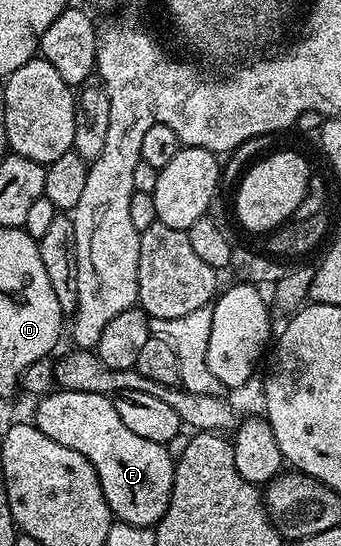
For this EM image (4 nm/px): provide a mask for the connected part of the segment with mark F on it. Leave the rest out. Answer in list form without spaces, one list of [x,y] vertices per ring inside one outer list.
[[[53,390],[35,401],[36,417],[34,423],[46,438],[54,438],[61,446],[70,446],[70,450],[78,450],[82,458],[94,466],[98,474],[98,482],[102,482],[102,494],[106,494],[106,502],[110,506],[113,517],[119,523],[133,524],[139,528],[152,528],[160,523],[170,506],[170,494],[174,486],[174,470],[176,461],[165,445],[154,442],[150,438],[142,438],[128,429],[118,418],[118,410],[114,410],[112,396],[103,396],[93,392],[78,390]]]

